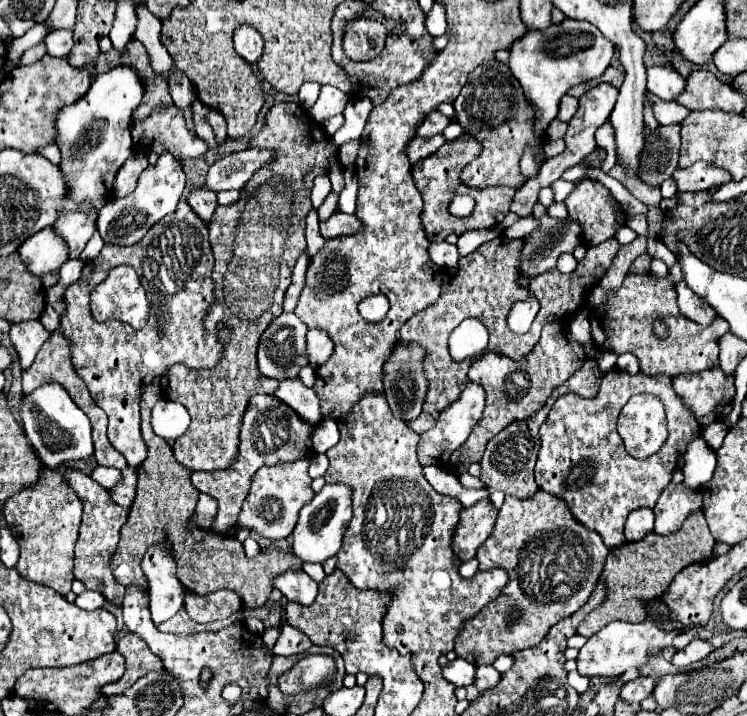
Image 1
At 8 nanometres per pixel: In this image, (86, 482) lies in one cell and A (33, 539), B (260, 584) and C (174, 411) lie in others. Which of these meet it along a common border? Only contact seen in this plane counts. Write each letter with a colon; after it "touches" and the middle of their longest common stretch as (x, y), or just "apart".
A: touches (81, 518)
B: touches (114, 552)
C: apart

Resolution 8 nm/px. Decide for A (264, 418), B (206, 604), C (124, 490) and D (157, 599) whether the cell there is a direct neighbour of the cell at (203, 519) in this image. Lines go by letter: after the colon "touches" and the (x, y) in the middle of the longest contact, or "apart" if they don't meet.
A: touches (215, 509)
B: apart
C: apart
D: apart

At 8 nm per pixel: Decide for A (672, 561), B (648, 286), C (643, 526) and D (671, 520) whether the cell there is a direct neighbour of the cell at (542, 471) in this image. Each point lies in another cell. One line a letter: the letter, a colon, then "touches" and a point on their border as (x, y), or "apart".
A: touches (618, 546)
B: touches (656, 375)
C: touches (628, 516)
D: touches (660, 495)

